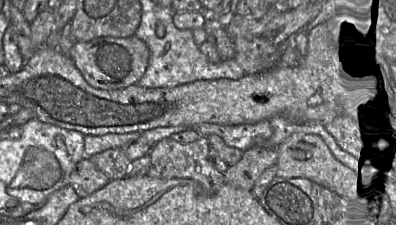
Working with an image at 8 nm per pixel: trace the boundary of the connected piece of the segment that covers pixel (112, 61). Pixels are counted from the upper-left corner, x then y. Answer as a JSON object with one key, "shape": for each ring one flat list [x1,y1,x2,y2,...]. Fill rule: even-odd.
{"shape":[[99,37,88,42,76,42,69,57,84,80,92,87,113,90,137,84,146,71,150,52,148,46,136,38]]}

